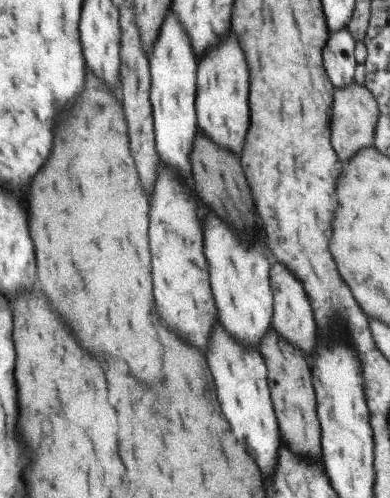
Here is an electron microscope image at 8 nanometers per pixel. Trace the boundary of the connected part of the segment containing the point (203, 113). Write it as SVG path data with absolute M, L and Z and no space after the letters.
M233 34L213 50L213 54L206 54L199 60L198 69L198 95L196 100L198 122L200 130L209 135L213 142L221 148L227 148L231 152L239 152L243 146L243 136L249 124L249 110L247 110L247 64L243 58L243 52L235 40Z

